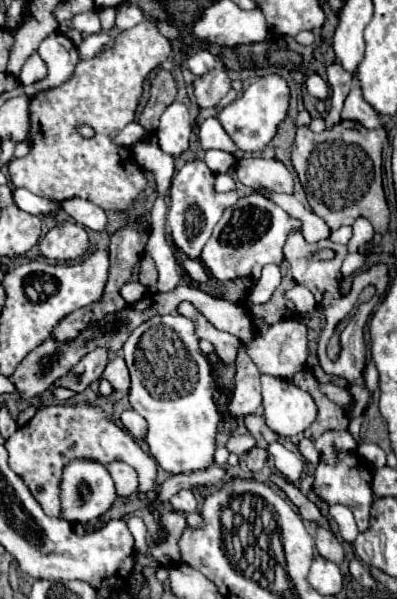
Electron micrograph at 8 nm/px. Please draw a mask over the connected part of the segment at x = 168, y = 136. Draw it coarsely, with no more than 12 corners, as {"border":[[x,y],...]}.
{"border":[[174,101],[156,131],[164,153],[178,157],[192,137],[186,105]]}

